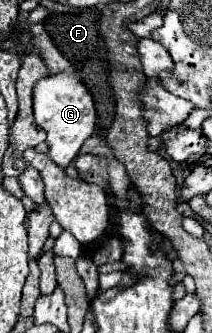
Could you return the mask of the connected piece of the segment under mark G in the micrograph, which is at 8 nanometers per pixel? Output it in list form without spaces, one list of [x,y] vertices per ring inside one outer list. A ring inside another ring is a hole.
[[[51,74],[41,80],[33,90],[33,112],[35,122],[47,132],[49,156],[59,168],[67,168],[79,154],[83,142],[93,134],[95,128],[95,104],[85,84],[73,74]]]

